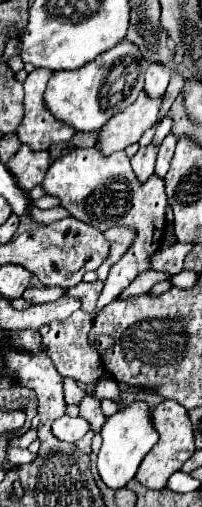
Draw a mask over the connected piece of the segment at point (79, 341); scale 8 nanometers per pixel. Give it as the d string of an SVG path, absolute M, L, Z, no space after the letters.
M77 310L67 320L51 322L49 324L49 332L41 338L41 344L47 350L47 356L55 364L57 372L61 376L71 376L71 378L75 378L75 380L79 380L83 384L89 384L91 380L101 376L99 354L89 344L89 330L91 330L91 326L93 326L93 314Z

